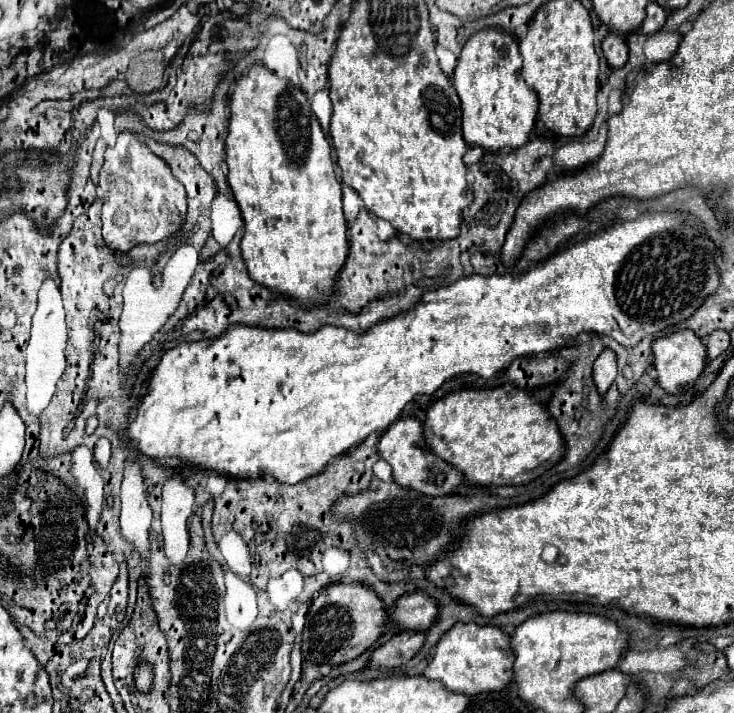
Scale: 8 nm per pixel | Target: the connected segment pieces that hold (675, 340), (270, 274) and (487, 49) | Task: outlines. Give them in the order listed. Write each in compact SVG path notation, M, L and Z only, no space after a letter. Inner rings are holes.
M677 330L669 336L661 336L653 340L651 350L653 350L653 366L657 370L657 382L669 394L679 394L685 386L693 384L705 368L705 360L707 360L705 344L693 330Z
M253 64L245 76L237 78L235 90L229 98L229 134L225 138L225 154L229 168L227 180L245 222L241 252L249 276L257 284L277 294L297 298L305 306L323 304L345 264L349 244L341 208L341 184L335 178L331 146L305 92L289 80L279 78L263 64Z
M483 28L463 44L453 86L461 100L463 138L467 144L479 144L487 152L515 150L529 140L537 118L537 94L527 88L521 76L521 54L513 34L497 28Z

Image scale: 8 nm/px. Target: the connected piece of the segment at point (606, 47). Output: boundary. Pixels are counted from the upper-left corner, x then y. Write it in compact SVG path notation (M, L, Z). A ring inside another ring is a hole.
M607 34L603 40L603 54L611 68L621 68L627 62L627 42L621 34Z

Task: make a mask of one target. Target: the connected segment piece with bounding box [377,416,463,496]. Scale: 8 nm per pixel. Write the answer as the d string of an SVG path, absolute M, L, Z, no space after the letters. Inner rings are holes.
M403 416L397 422L393 422L381 434L377 450L379 450L379 456L391 466L393 480L403 488L413 488L417 492L425 492L427 496L445 496L445 494L451 494L459 484L463 484L461 476L445 468L445 462L437 460L431 452L425 452L425 446L421 444L421 422L411 416Z

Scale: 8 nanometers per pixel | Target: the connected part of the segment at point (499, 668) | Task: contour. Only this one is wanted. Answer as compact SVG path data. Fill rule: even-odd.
M455 624L437 642L435 656L429 660L427 668L423 670L423 676L441 680L445 684L445 688L449 688L453 692L475 696L475 694L481 694L481 692L495 692L495 690L505 688L509 684L509 668L511 668L511 664L513 664L513 650L509 648L509 636L503 634L499 628L495 628L495 626L479 626L479 624Z

